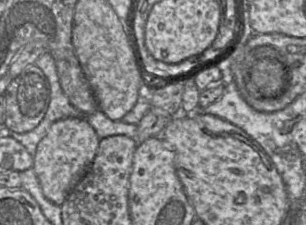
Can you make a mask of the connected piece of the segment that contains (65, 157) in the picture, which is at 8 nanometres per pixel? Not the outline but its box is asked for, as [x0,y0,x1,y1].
[32,118,100,206]

